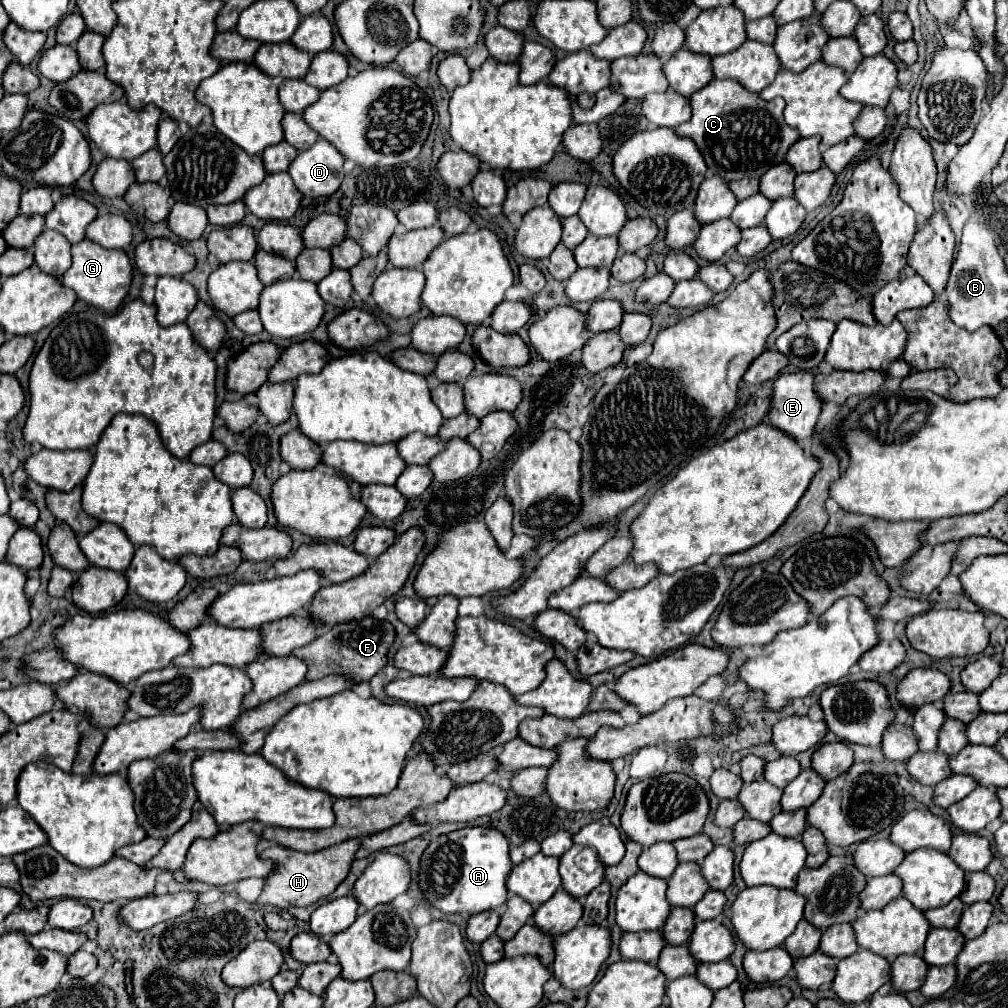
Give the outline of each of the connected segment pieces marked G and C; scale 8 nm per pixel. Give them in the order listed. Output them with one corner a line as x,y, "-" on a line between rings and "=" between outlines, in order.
82,240
72,246
72,266
62,276
64,288
72,288
78,300
86,302
88,306
100,308
106,314
118,310
120,302
128,294
130,280
132,280
132,266
128,256
122,250
104,250
102,246
90,240
=
710,80
690,96
692,118
676,128
678,136
696,142
708,170
726,182
760,178
768,168
784,162
784,154
800,134
784,124
784,100
760,100
758,94
744,92
734,80

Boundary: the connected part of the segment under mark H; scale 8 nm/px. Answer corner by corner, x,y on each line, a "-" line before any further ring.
350,838
344,840
336,846
324,848
320,852
296,852
284,846
272,846
264,850
260,856
274,860
274,870
268,874
266,886
262,894
258,896
256,904
258,906
278,906
278,908
288,908
288,906
310,906
318,902
320,898
330,896
336,886
348,876
350,866
356,858
356,850
360,848
360,838

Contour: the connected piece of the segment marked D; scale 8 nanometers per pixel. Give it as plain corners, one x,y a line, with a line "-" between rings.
320,138
312,148
300,152
288,166
288,174
302,196
320,198
330,196
338,190
344,180
342,174
344,158
336,154
336,148

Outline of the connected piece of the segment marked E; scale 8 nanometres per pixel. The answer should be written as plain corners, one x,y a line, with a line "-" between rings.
794,372
794,374
780,374
778,380
774,382
774,392
772,392
772,410
768,414
768,420
772,426
788,432
796,440
810,438
814,432
814,426
818,422
820,410
822,410
822,398
816,396
814,392
814,374
812,372

